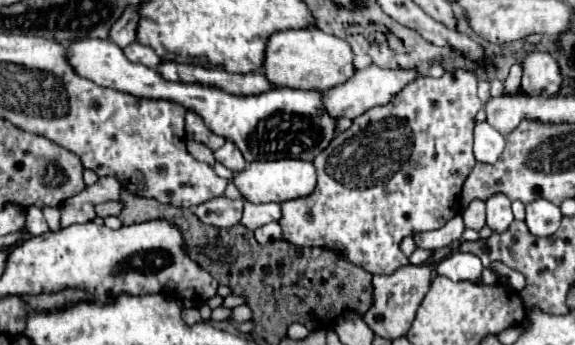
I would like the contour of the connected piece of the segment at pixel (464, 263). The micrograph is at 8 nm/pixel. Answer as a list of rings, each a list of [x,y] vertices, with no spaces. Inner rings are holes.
[[[454,253],[436,267],[436,273],[444,275],[444,277],[450,277],[452,281],[462,281],[462,279],[480,281],[482,269],[484,267],[482,267],[482,263],[476,255],[472,255],[472,253]]]

